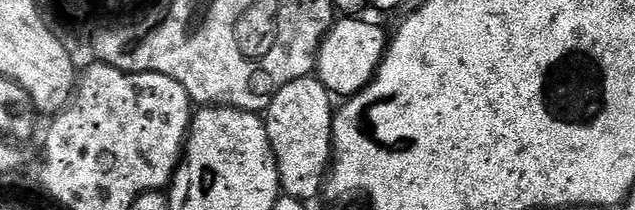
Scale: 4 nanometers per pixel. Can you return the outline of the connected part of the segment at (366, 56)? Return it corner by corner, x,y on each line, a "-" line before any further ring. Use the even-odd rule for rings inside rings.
345,16
338,19
322,40
317,55
315,72
318,79
339,98
354,96
373,80
388,48
388,33
385,34
379,25
361,19
365,18

